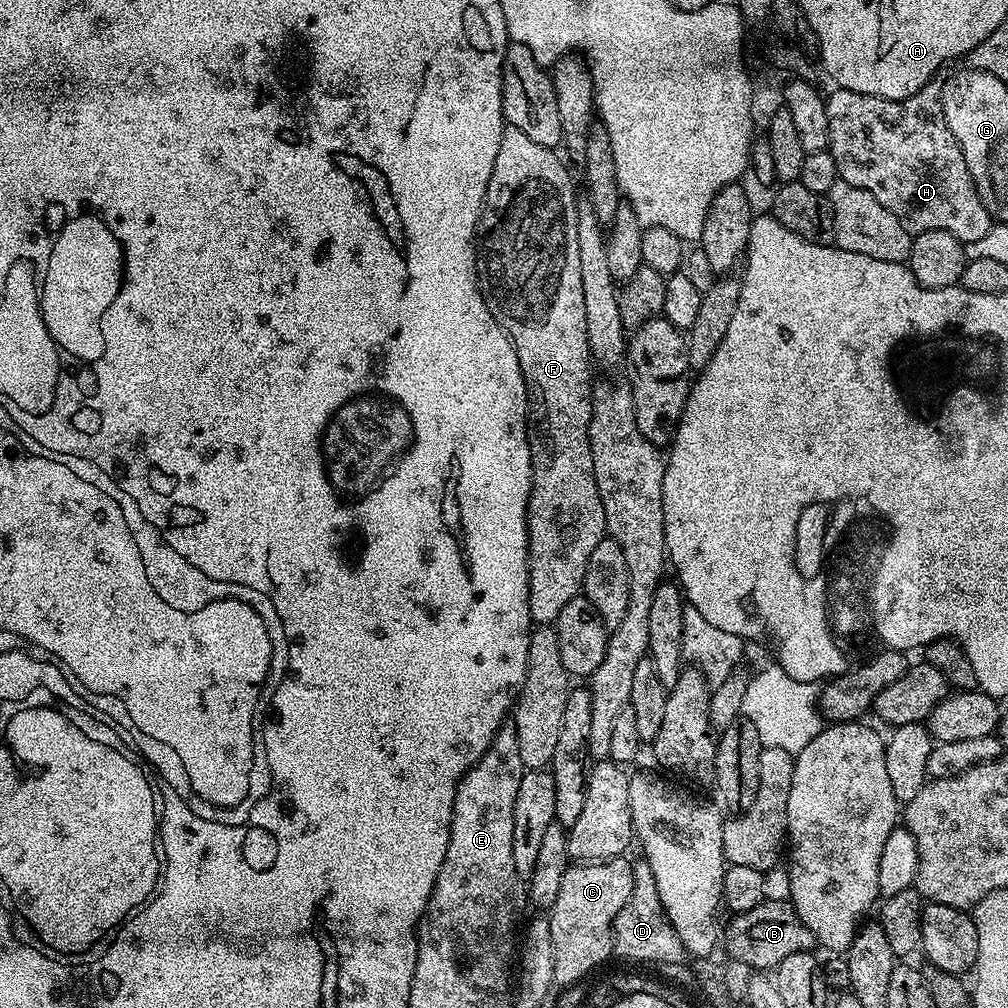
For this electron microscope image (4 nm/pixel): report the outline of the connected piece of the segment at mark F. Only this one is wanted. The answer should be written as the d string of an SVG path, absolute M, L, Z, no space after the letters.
M511 126L505 127L502 142L498 146L498 158L494 158L494 170L490 174L486 198L480 205L480 220L474 225L476 275L480 281L480 292L484 296L490 314L498 322L501 330L508 335L518 354L522 378L528 391L528 441L532 459L532 497L528 503L528 597L530 598L530 614L533 621L540 626L555 625L558 614L562 614L562 606L566 606L570 598L581 595L586 562L590 562L590 553L593 552L594 546L598 546L598 542L606 539L608 531L606 514L602 510L602 498L598 494L598 486L594 478L594 458L588 441L592 417L594 361L588 350L586 298L582 298L582 269L578 267L578 226L576 225L578 195L576 196L575 190L572 189L572 176L568 173L569 165L563 159L560 161L556 155L553 149L538 146L538 142L531 140L527 134L522 134L522 130Z

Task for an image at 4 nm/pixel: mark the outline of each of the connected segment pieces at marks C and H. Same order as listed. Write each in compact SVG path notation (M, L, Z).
M617 858L572 862L566 874L562 874L562 890L558 890L558 898L547 917L554 950L552 978L557 985L581 983L588 968L607 952L612 916L618 915L622 906L626 906L626 898L630 898L630 890L634 886L632 864L626 861Z
M929 82L905 100L887 100L841 87L832 91L836 92L827 93L824 101L826 118L830 121L827 151L832 153L839 179L850 182L850 186L870 190L886 210L899 218L908 232L946 230L965 245L978 242L978 238L986 238L994 221L974 186L966 158L954 134L950 134L950 126L946 126L939 83Z

